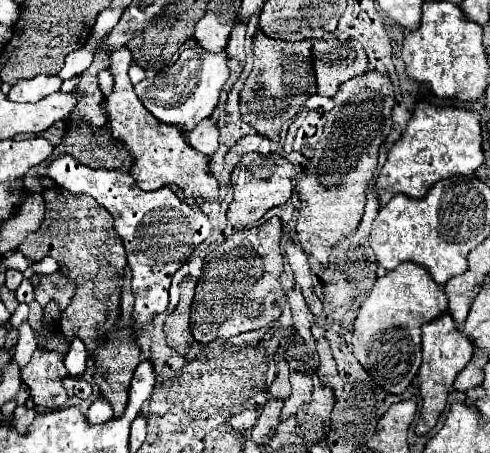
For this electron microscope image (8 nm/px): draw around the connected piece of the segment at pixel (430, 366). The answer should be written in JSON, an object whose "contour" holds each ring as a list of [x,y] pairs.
{"contour":[[[447,312],[437,316],[437,320],[423,324],[421,330],[423,330],[423,362],[419,368],[419,390],[423,398],[423,416],[421,416],[421,424],[417,424],[415,428],[417,434],[429,432],[437,424],[437,418],[447,404],[447,394],[451,392],[457,374],[467,366],[467,362],[473,356],[473,346],[469,336],[465,336],[455,326],[453,318]]]}

